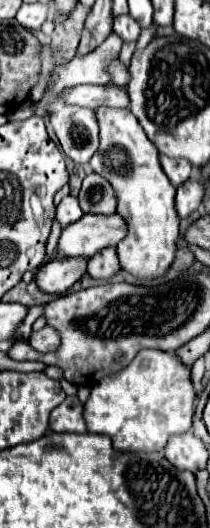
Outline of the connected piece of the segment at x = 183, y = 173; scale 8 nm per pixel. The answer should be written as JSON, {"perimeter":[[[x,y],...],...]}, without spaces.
{"perimeter":[[[161,156],[161,166],[163,166],[163,172],[167,174],[167,178],[171,180],[171,184],[175,188],[181,186],[191,174],[191,164],[185,160],[173,160],[167,156]]]}

